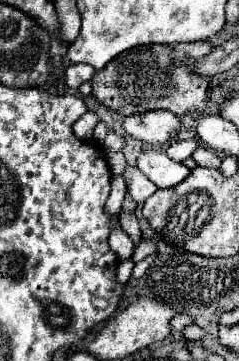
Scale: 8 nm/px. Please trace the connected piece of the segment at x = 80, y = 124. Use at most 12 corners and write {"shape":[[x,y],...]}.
{"shape":[[82,114],[72,126],[74,136],[90,142],[98,116]]}

